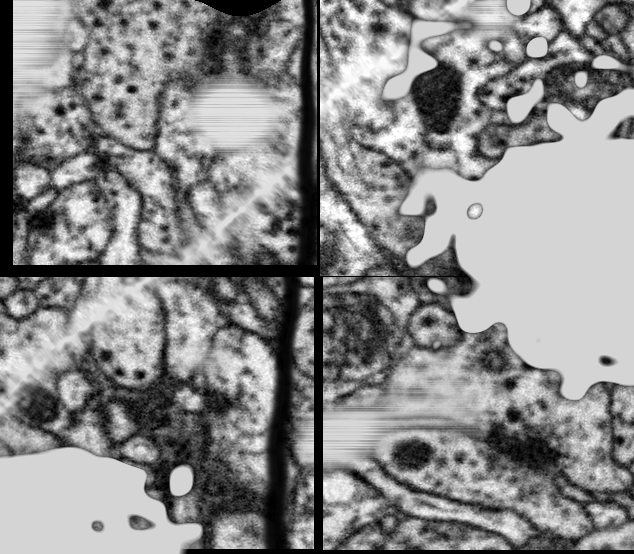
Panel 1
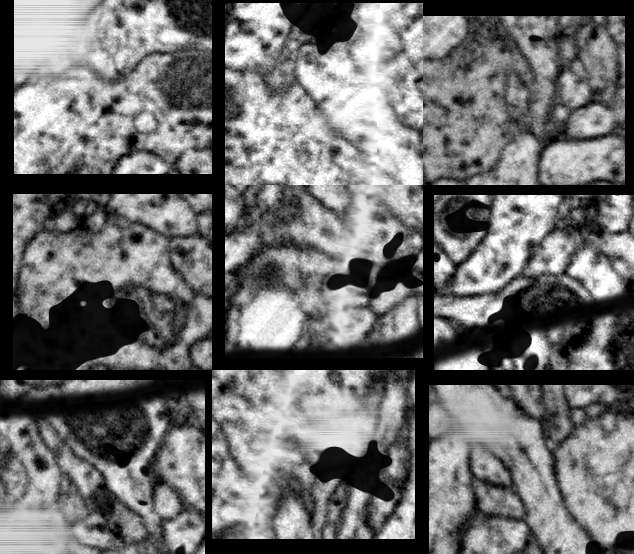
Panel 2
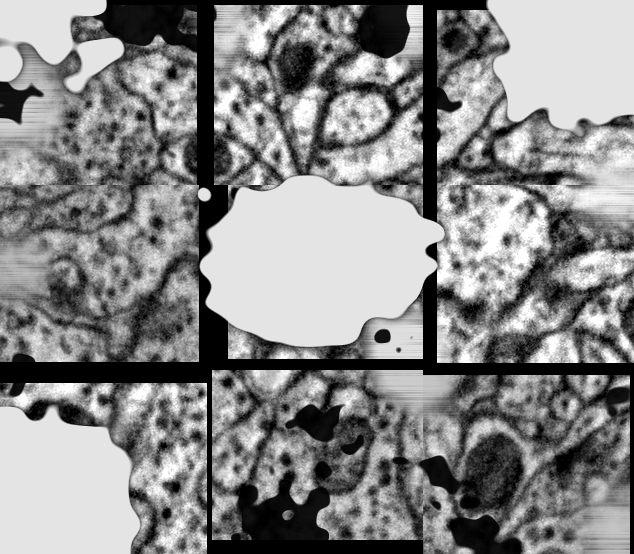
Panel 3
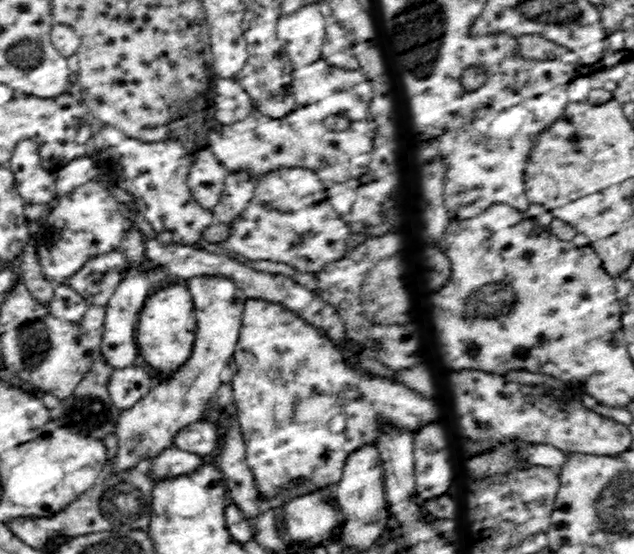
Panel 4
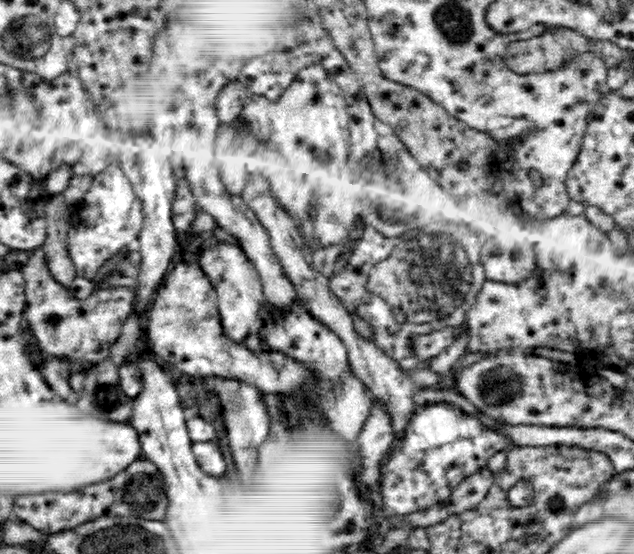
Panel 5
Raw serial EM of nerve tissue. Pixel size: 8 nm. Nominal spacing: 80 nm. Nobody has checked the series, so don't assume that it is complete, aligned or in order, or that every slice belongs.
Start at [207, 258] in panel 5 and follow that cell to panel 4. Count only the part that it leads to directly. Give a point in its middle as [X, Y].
[146, 431]

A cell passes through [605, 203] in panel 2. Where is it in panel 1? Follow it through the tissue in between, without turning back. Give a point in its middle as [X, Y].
[31, 180]

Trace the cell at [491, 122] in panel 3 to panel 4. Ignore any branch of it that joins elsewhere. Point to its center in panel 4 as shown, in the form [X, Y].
[172, 463]

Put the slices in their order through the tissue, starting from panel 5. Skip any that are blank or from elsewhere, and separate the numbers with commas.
5, 1, 4, 3, 2

